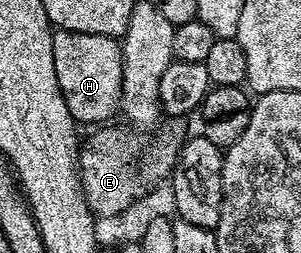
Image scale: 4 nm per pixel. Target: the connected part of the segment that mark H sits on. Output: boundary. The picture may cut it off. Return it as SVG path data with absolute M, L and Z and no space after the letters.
M57 29L52 36L54 44L54 72L58 76L58 88L62 88L62 96L66 100L66 108L70 108L70 116L75 118L77 123L84 122L100 122L96 124L104 124L108 117L113 113L117 113L120 107L120 93L122 92L122 52L120 51L120 42L115 38L107 38L106 36L98 36L97 34L87 34L86 32L74 32L73 30Z

